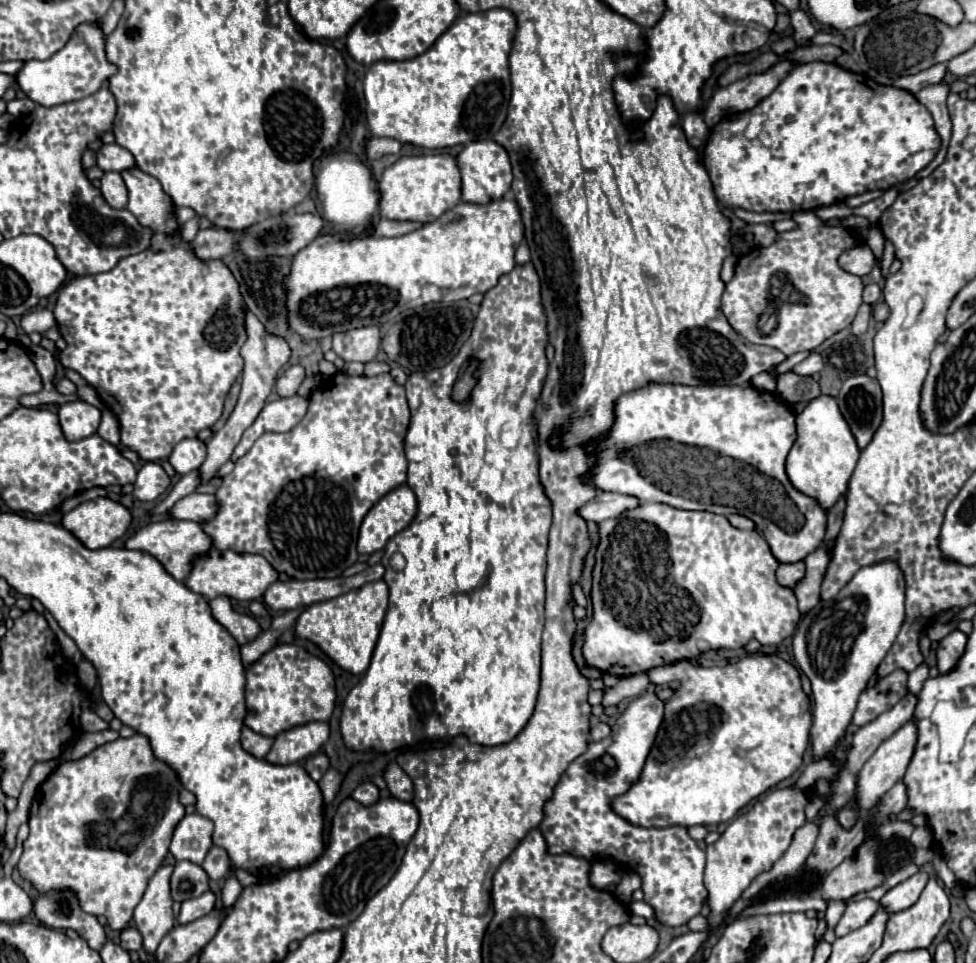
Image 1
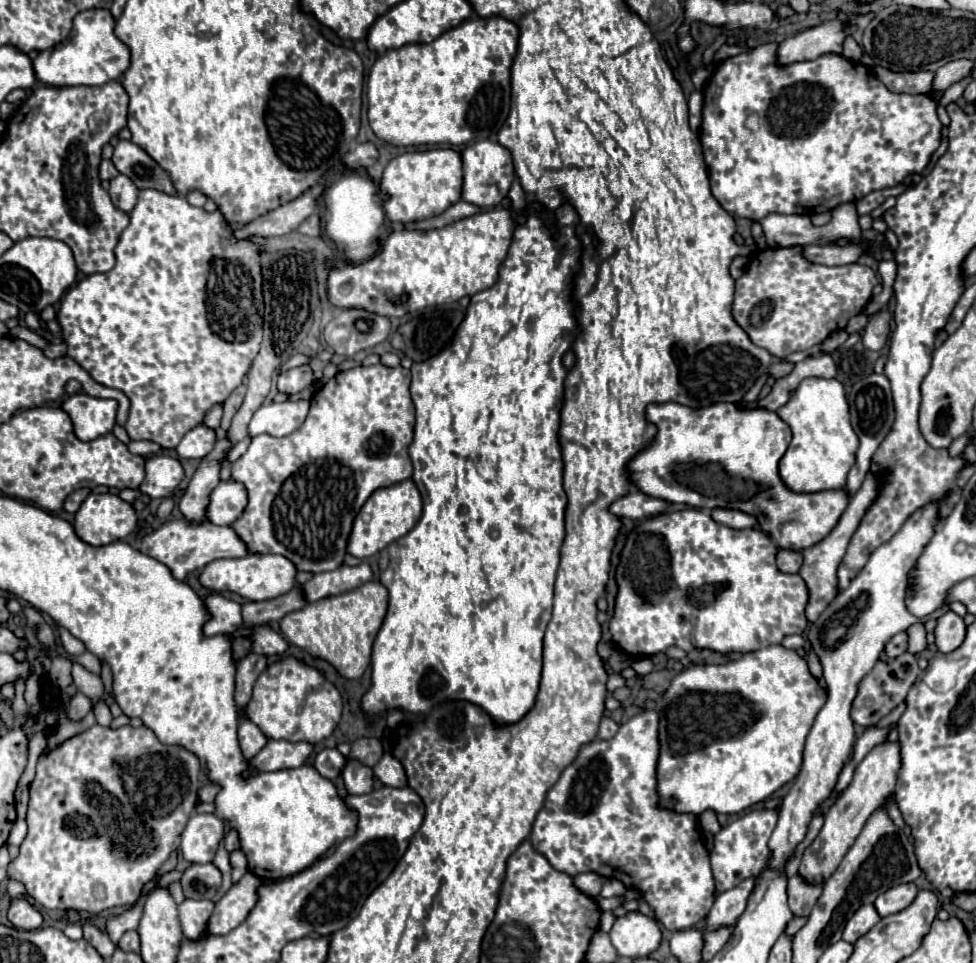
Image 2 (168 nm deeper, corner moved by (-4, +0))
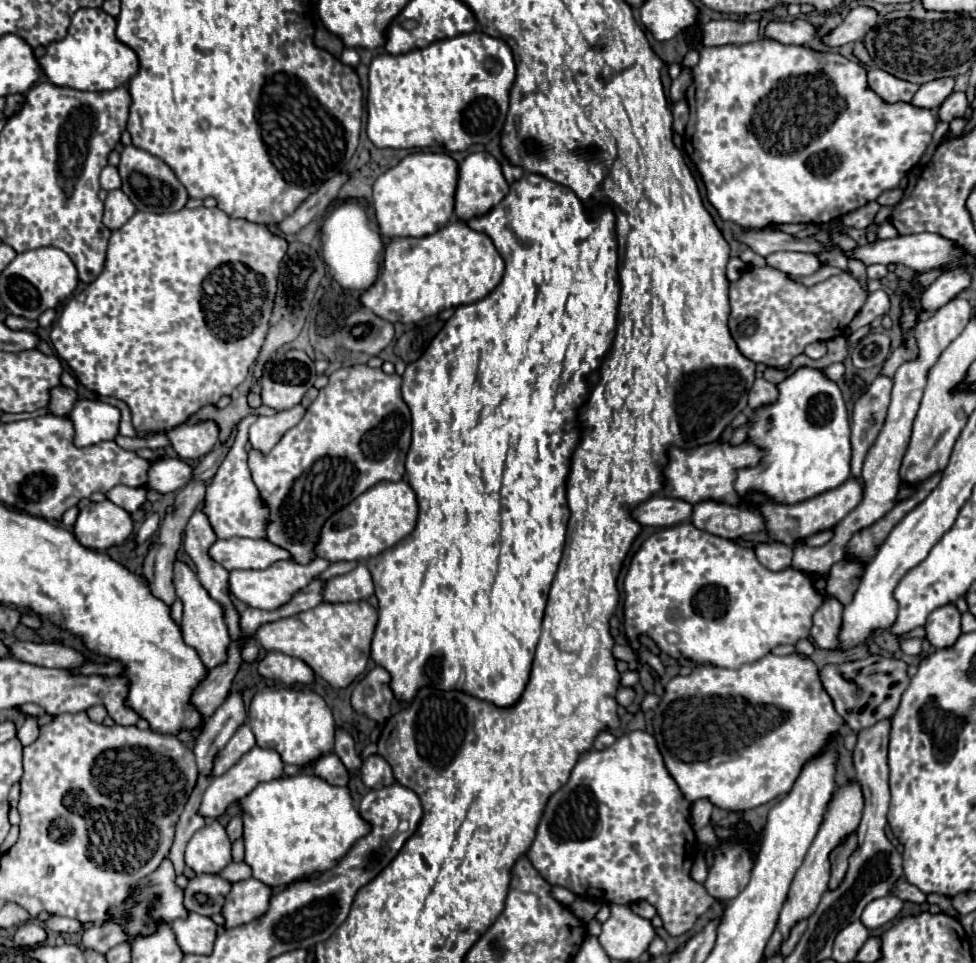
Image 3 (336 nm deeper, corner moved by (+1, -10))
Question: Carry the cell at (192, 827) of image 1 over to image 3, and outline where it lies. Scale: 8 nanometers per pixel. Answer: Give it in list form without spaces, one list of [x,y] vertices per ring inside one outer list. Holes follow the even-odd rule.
[[[214,820],[190,838],[186,846],[186,866],[190,866],[196,874],[216,874],[232,862],[230,848],[232,844],[224,826]]]

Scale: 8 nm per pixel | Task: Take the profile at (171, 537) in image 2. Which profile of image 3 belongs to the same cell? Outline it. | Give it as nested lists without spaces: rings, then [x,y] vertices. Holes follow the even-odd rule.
[[[230,538],[216,540],[210,550],[210,558],[222,564],[226,570],[236,568],[254,568],[262,570],[274,564],[276,560],[288,560],[290,554],[268,540],[250,540],[250,538]]]

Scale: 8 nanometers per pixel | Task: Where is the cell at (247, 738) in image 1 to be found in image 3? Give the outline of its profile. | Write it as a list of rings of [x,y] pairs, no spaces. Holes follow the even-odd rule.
[[[246,724],[240,726],[238,732],[226,744],[226,748],[216,756],[216,760],[214,760],[214,774],[212,776],[226,774],[254,746],[256,746],[256,738],[254,738],[252,730]]]

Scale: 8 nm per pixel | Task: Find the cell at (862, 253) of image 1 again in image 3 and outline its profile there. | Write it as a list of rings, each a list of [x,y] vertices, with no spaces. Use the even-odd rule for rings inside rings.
[[[774,252],[766,256],[766,264],[790,276],[812,276],[822,268],[822,262],[818,256],[802,254],[802,252]]]

